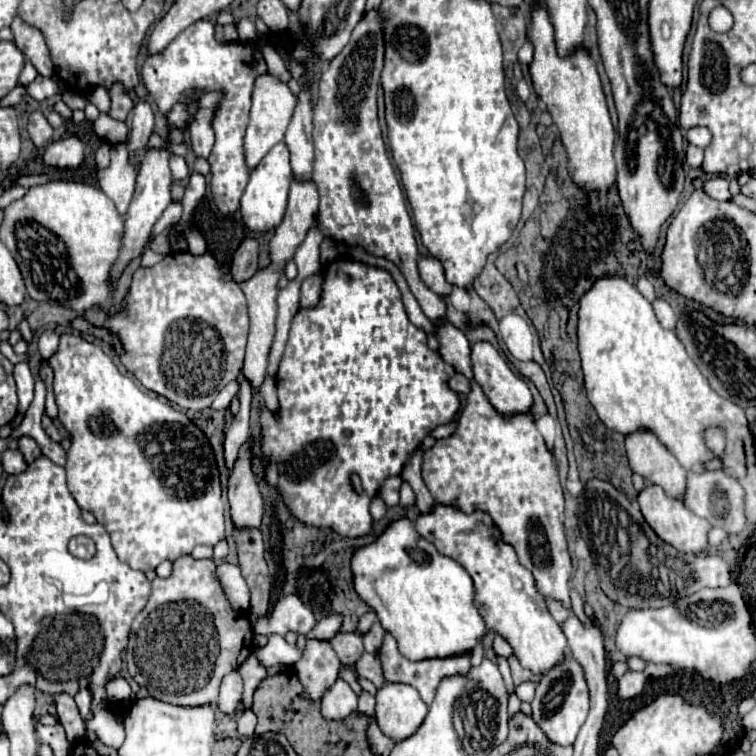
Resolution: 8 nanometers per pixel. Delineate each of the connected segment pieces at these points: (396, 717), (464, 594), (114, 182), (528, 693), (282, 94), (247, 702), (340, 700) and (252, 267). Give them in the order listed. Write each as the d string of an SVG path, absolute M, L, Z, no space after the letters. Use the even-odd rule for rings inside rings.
M386 682L376 692L376 722L392 740L412 736L428 714L428 706L410 684Z
M408 518L390 522L372 544L356 546L356 554L352 554L352 582L360 598L376 612L382 628L396 638L400 654L408 660L470 652L484 634L484 620L474 608L474 584L470 574L456 560L442 556L432 542L420 538L414 522Z
M116 144L112 148L110 166L98 170L96 178L100 190L116 204L116 210L124 214L128 210L136 184L136 170L132 164L128 164L128 150L124 144Z
M526 680L526 682L518 684L518 686L516 686L516 694L518 694L518 698L520 698L522 702L530 702L530 700L534 698L534 682Z
M270 72L260 74L256 78L254 92L252 92L250 122L248 122L248 130L246 130L248 140L244 136L244 150L246 150L248 168L254 168L268 154L268 150L272 146L276 146L278 142L284 140L286 128L288 128L292 112L294 112L294 104L296 104L296 98L294 98L294 94L292 94L292 90L290 90L290 86L286 82L282 82L280 78L272 76Z
M250 654L238 670L240 670L242 678L244 678L244 696L242 696L242 704L244 704L244 708L250 708L250 706L252 706L254 690L256 690L256 686L268 676L268 668L262 666L260 660L258 660L254 654Z
M338 678L326 692L322 698L322 714L330 720L342 720L346 718L350 712L356 710L356 694L354 690L342 680Z
M246 238L232 260L232 276L236 282L248 280L258 270L258 242L254 238Z

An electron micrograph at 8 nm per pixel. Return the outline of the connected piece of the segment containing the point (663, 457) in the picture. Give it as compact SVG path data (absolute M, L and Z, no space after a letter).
M640 428L626 436L626 456L630 468L664 488L672 498L682 498L686 470L676 456L656 438L652 430Z

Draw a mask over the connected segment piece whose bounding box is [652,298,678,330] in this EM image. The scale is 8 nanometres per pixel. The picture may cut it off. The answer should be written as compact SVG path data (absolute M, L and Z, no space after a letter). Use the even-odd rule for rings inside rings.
M658 298L658 300L654 300L654 302L652 302L652 306L654 306L654 312L656 312L656 316L658 316L660 324L662 324L664 328L674 330L674 328L676 328L676 320L678 320L678 318L676 318L676 314L672 312L670 304Z

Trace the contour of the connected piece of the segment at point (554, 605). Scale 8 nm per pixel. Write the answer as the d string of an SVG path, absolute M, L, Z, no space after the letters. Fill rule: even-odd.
M548 598L546 604L548 604L548 610L550 610L550 614L554 616L556 622L562 624L564 618L568 618L568 610L564 610L564 606L560 606L560 602L556 602L554 598Z

